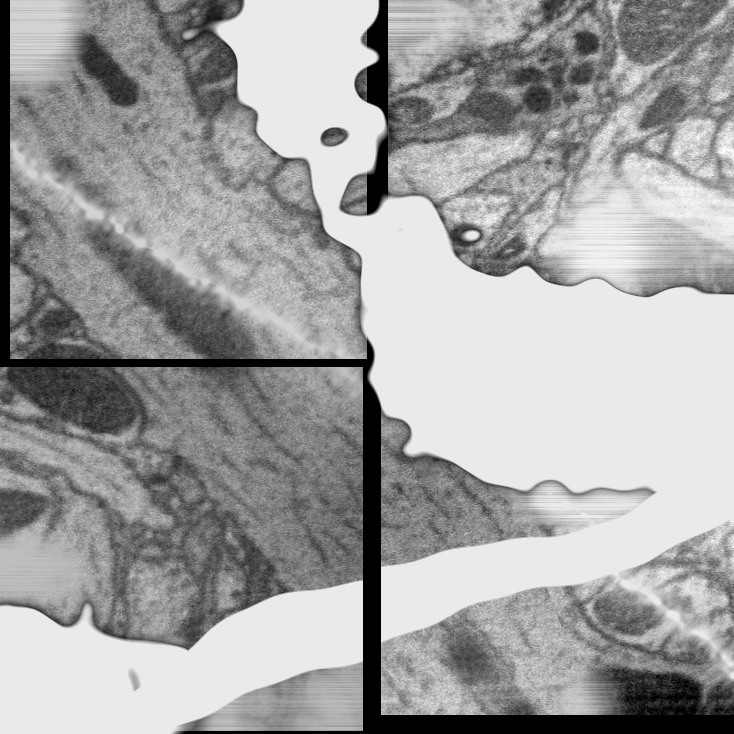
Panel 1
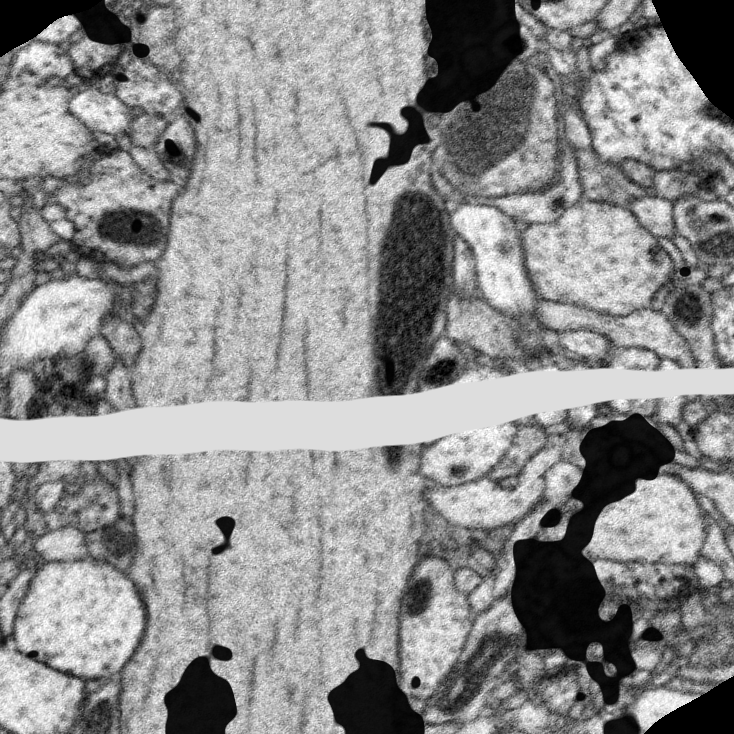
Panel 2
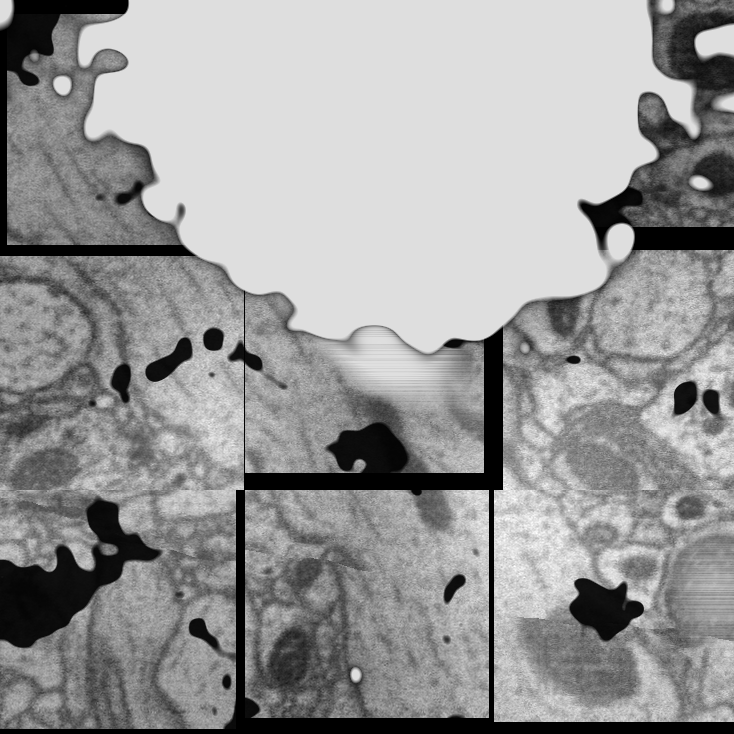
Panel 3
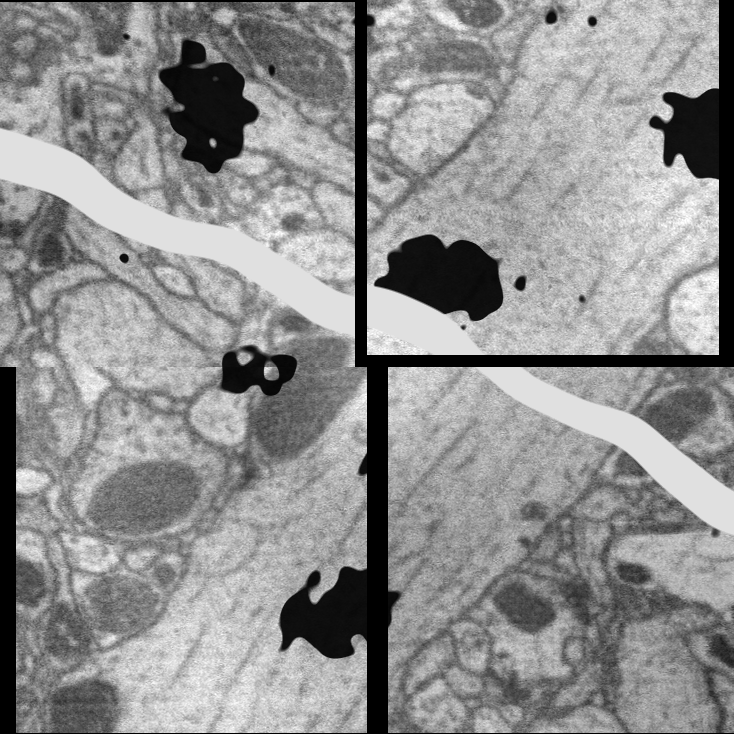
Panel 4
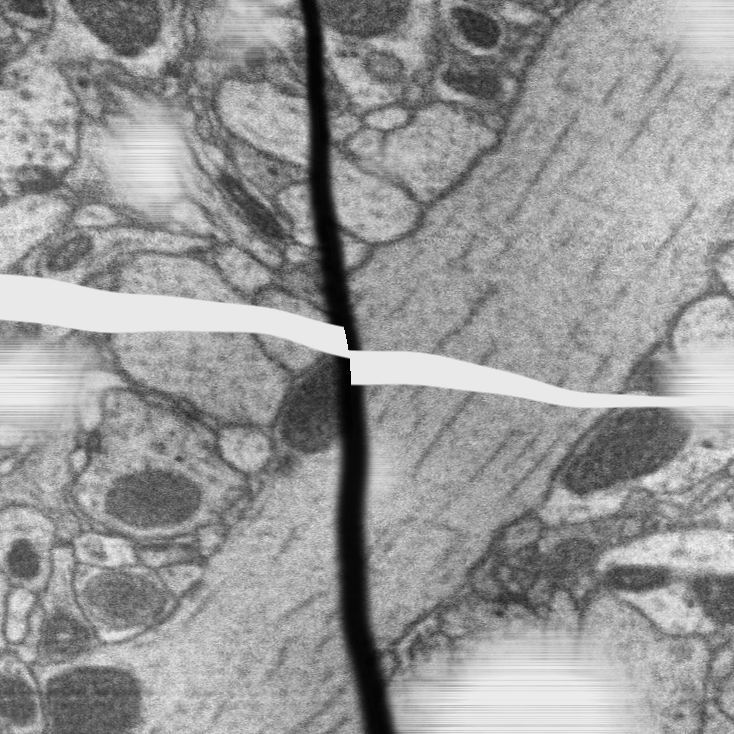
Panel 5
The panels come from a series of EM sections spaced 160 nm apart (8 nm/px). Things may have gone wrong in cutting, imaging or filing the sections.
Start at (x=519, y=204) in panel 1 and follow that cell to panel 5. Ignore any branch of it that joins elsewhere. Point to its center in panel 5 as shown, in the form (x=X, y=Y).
(x=269, y=175)

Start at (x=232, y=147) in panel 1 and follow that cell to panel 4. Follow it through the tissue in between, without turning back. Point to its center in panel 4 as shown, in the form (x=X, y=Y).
(x=440, y=117)

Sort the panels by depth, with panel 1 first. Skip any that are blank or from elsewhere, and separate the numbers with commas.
1, 5, 4, 2, 3

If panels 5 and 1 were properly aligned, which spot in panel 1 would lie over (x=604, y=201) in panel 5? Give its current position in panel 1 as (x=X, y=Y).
(x=124, y=177)

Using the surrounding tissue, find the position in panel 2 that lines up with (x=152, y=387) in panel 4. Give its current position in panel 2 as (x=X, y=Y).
(x=548, y=212)

